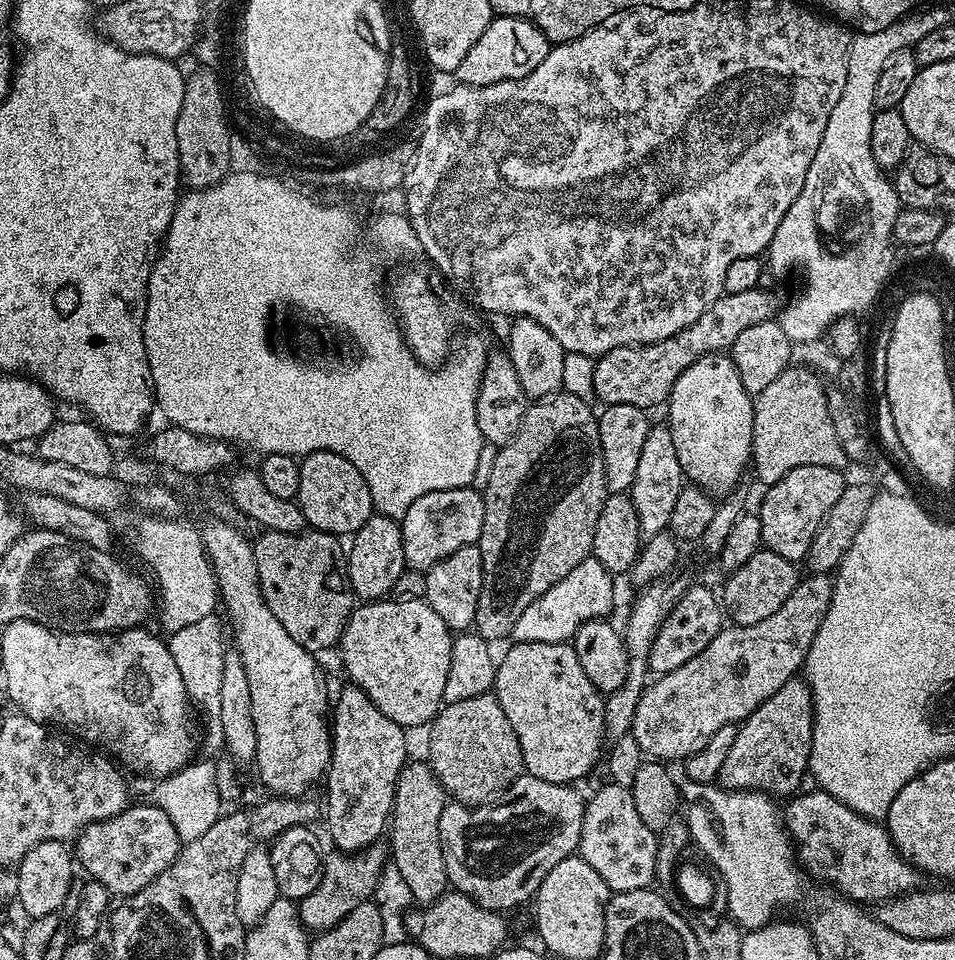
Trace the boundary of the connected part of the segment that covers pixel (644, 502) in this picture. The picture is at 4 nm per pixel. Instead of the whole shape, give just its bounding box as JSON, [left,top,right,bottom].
[630,426,686,538]

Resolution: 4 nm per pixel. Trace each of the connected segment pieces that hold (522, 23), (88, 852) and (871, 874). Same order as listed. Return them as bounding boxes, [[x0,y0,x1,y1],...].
[[454,16,549,86],[74,802,182,898],[783,791,917,906]]

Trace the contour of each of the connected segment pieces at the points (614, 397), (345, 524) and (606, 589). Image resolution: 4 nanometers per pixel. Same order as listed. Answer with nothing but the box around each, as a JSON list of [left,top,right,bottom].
[[593,286,778,410],[295,452,374,538],[511,558,616,644]]

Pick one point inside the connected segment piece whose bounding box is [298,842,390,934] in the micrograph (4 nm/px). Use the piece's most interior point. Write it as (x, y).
(348, 880)

